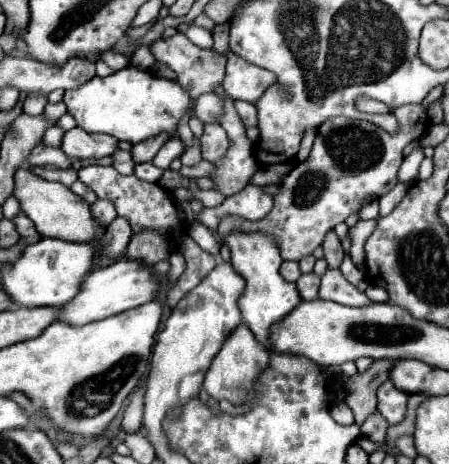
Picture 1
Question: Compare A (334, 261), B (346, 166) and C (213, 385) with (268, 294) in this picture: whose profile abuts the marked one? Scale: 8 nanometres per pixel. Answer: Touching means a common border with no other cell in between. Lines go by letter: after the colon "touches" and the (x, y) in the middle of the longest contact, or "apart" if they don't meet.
A: apart
B: touches (260, 233)
C: touches (255, 338)

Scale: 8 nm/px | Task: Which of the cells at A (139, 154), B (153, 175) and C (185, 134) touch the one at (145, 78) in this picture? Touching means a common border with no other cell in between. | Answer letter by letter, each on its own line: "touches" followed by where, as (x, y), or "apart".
A: touches (152, 136)
B: apart
C: touches (178, 122)

